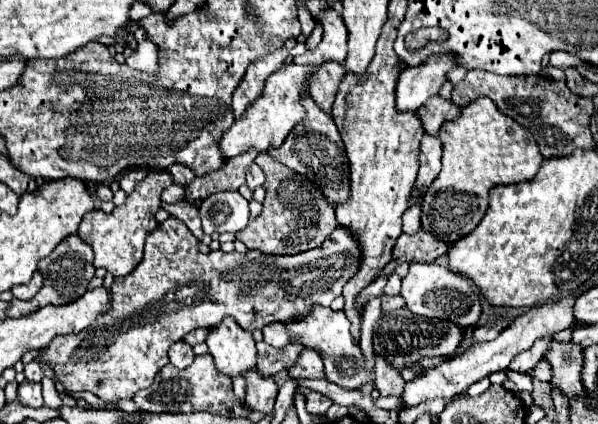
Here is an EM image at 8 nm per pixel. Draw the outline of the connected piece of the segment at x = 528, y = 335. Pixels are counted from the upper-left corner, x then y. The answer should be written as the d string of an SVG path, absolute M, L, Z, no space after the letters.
M568 296L568 298L562 298L558 302L546 302L546 304L534 306L532 310L524 312L522 316L518 316L496 340L474 344L474 348L470 348L462 356L446 360L446 362L442 362L436 368L428 368L426 376L416 378L416 380L412 380L412 382L406 384L402 400L406 402L408 408L412 408L412 406L422 404L422 402L432 400L432 398L452 398L452 396L464 392L470 384L474 384L474 382L490 376L492 372L506 370L508 364L510 364L510 360L516 354L520 354L522 350L532 348L532 344L536 340L540 340L540 338L544 338L548 334L556 334L556 332L566 330L566 328L572 326L572 322L576 320L574 318L574 302L576 302L576 298L578 296Z

